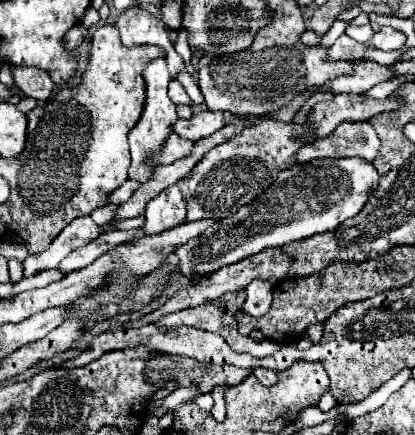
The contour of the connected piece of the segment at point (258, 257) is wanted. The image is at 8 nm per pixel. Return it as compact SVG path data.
M264 249L262 253L256 253L254 257L246 257L234 265L226 265L218 271L214 271L212 275L204 277L198 285L190 285L188 289L180 289L162 309L146 315L144 319L140 321L134 321L134 323L126 323L124 327L138 327L138 325L150 325L154 321L158 321L162 315L168 315L168 313L174 313L174 311L180 311L180 309L188 309L188 307L196 307L196 305L202 305L206 301L212 301L214 297L222 297L224 293L228 291L238 291L238 289L246 289L250 281L254 279L264 279L264 281L270 281L270 283L276 283L280 279L284 279L290 271L290 265L292 265L292 257L288 253L284 253L282 249Z

